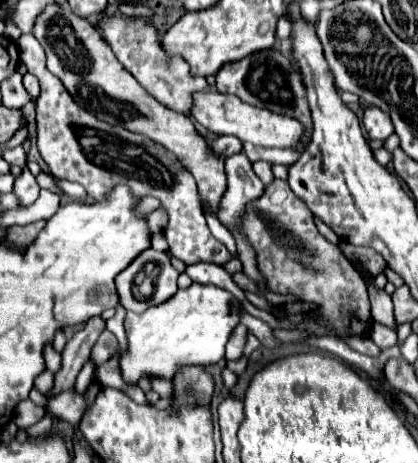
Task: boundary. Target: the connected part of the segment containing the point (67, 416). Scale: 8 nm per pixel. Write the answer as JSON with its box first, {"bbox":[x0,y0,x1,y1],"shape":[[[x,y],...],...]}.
{"bbox":[48,392,88,428],"shape":[[[76,392],[58,394],[54,400],[50,400],[50,408],[48,408],[48,412],[70,422],[74,428],[80,424],[86,410],[88,410],[86,398],[82,394],[76,394]]]}

